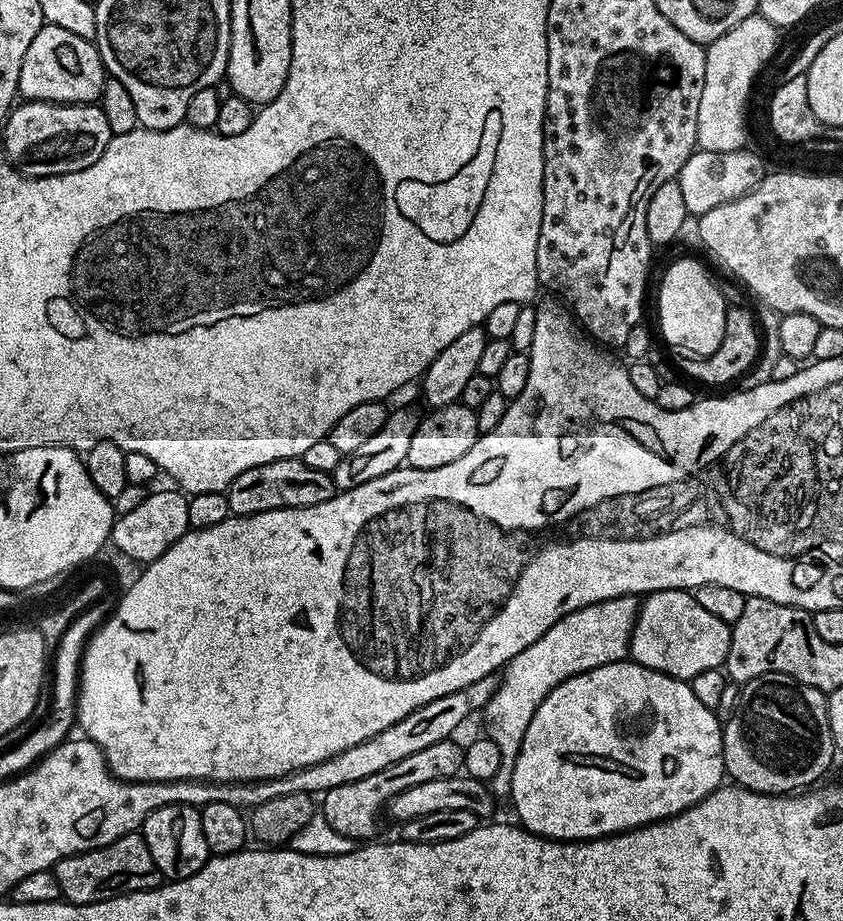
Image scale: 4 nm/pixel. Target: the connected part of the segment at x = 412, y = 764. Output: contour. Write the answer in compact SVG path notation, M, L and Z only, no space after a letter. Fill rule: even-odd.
M449 738L434 742L434 746L426 746L426 750L410 754L410 758L402 758L402 762L386 766L386 770L378 770L378 774L370 774L370 778L362 778L359 782L350 782L346 786L334 786L334 790L325 792L322 796L322 814L326 822L330 822L334 830L351 836L353 841L371 841L380 824L380 812L382 816L389 802L402 794L402 790L410 790L410 786L418 786L421 782L434 782L438 778L457 775L463 769L464 748L454 741Z

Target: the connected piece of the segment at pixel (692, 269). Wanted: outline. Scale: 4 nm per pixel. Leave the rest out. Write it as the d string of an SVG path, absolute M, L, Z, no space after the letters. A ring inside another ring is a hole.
M676 260L665 270L660 280L660 332L670 347L681 348L696 358L714 354L722 346L728 309L719 286L698 261Z

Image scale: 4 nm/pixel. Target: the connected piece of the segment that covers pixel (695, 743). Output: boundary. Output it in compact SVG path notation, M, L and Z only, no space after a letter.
M625 658L614 662L613 664L603 664L597 668L591 668L589 672L578 674L574 678L570 678L566 682L562 682L558 686L554 686L554 690L550 690L550 694L546 694L546 698L538 706L538 710L534 710L534 718L530 718L530 726L526 726L524 737L522 738L522 746L518 754L518 762L514 762L514 774L512 782L512 793L510 802L512 808L516 811L515 819L519 821L528 831L533 832L536 836L543 836L545 840L566 840L575 842L578 840L598 840L602 836L613 836L616 832L628 832L631 828L640 828L644 824L653 824L659 820L669 820L671 816L677 816L680 812L685 812L687 808L694 807L698 802L702 802L716 788L721 787L725 783L726 773L724 770L724 730L716 717L713 709L702 706L702 702L698 702L698 698L694 695L691 683L687 680L679 680L673 676L667 676L665 672L658 670L650 670L646 666L633 662L631 659Z

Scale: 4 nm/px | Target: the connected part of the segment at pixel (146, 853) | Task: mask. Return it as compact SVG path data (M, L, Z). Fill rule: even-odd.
M131 832L101 848L62 858L54 871L61 897L70 904L97 904L126 894L148 892L162 883L158 862L154 862L150 846L146 846L140 832Z

